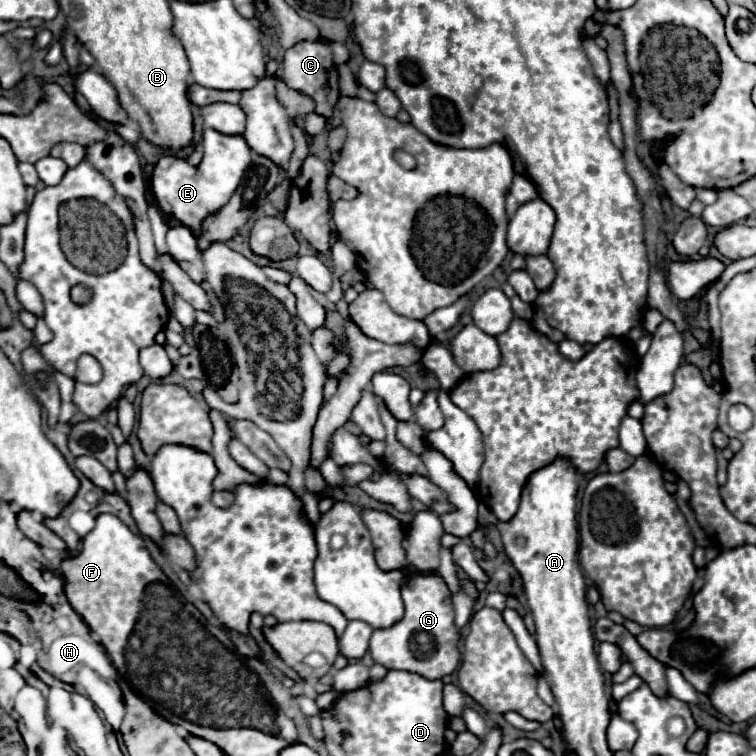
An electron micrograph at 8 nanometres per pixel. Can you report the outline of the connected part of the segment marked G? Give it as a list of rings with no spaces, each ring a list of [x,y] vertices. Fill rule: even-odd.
[[[419,573],[409,579],[409,583],[401,589],[401,595],[405,603],[405,617],[393,627],[373,631],[369,643],[373,661],[387,669],[417,673],[425,679],[441,679],[443,675],[451,675],[461,659],[461,633],[453,623],[453,605],[445,581],[437,573]]]

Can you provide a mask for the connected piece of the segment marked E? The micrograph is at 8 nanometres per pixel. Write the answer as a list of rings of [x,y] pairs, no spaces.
[[[205,129],[201,165],[185,167],[185,161],[177,157],[161,157],[155,165],[151,189],[161,211],[175,215],[183,225],[199,231],[201,221],[209,213],[219,211],[229,201],[249,163],[251,163],[251,149],[245,143],[243,135],[223,135],[215,129]]]

